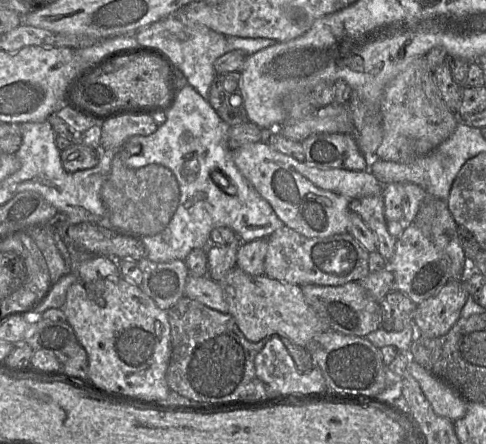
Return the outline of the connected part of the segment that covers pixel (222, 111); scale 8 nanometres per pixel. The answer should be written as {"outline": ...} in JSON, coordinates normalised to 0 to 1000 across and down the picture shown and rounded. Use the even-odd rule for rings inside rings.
{"outline":[[[496,162],[447,169],[432,196],[428,230],[475,286],[514,273],[496,209]]]}

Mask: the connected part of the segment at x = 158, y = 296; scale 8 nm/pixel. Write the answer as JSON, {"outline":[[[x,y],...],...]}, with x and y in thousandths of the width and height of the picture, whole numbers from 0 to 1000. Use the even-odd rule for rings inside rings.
{"outline":[[[302,581],[282,588],[292,615],[288,649],[333,698],[346,698],[379,669],[389,622],[379,586],[313,590]]]}

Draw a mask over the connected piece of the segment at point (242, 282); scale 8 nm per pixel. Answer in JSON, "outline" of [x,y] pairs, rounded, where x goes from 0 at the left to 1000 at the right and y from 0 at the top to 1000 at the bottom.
{"outline":[[[486,601],[447,633],[469,685],[469,705],[516,770],[533,770],[556,752],[576,752],[601,773],[628,782],[652,752],[667,748],[667,725],[630,680],[619,646],[578,635],[547,619],[521,622]]]}

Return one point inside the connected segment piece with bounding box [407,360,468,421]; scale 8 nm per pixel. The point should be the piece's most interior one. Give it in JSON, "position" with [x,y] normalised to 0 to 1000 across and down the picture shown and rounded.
{"position":[920,905]}

